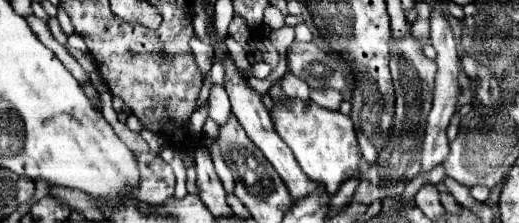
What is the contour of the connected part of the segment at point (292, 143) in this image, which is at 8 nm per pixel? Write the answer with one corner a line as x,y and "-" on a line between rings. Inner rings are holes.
291,100
289,104
275,104
273,124
285,144
293,150
299,166
311,180
319,180
327,186
327,192
333,196
345,180
345,174
359,170
359,144
353,122
349,116
333,110
325,110
311,100

